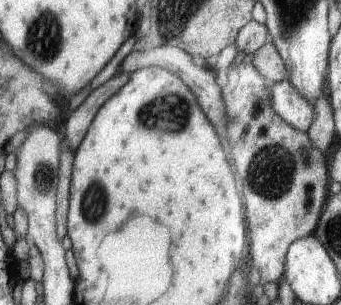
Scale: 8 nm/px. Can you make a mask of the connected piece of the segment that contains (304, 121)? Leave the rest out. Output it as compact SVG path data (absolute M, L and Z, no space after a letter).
M287 78L273 83L270 92L273 111L292 128L306 133L315 116L313 104Z

